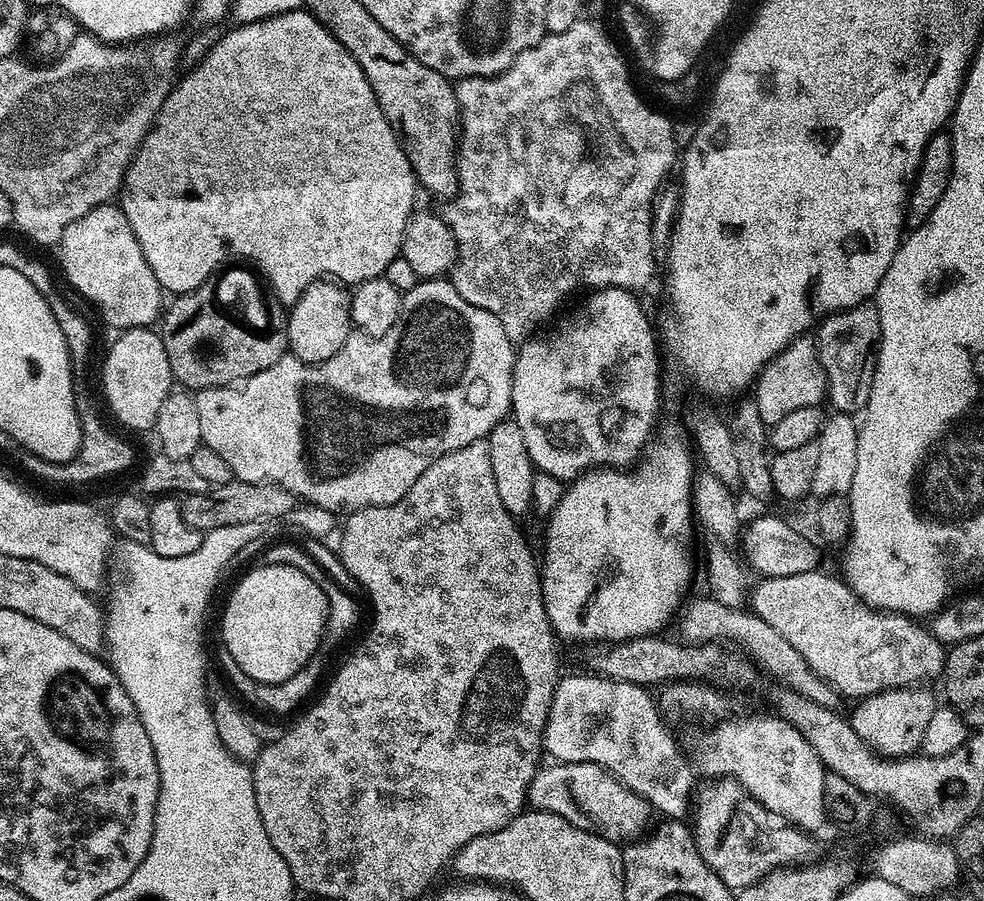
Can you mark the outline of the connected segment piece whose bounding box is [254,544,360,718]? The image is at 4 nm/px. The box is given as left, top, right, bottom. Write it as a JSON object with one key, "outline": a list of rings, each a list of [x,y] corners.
{"outline":[[[276,544],[273,548],[268,548],[258,558],[260,564],[277,564],[278,566],[294,566],[300,568],[302,574],[307,576],[315,576],[318,586],[322,586],[322,590],[328,599],[328,627],[326,629],[327,636],[321,647],[316,649],[311,658],[306,662],[306,666],[302,666],[302,670],[298,670],[298,674],[294,674],[290,678],[286,678],[286,682],[278,682],[277,684],[256,684],[256,700],[264,708],[269,708],[272,712],[277,712],[277,717],[283,718],[287,712],[292,712],[312,691],[317,691],[316,683],[320,680],[320,675],[324,672],[324,667],[328,664],[328,652],[332,652],[336,648],[339,640],[344,640],[348,636],[348,631],[355,626],[360,620],[360,608],[356,605],[356,600],[344,588],[339,588],[334,581],[328,576],[323,576],[324,568],[307,552],[304,548],[299,548],[296,544]]]}

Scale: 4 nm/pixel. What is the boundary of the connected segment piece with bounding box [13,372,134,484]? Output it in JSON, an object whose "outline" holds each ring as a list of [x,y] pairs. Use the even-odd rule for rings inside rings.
{"outline":[[[76,372],[72,376],[72,389],[74,390],[75,409],[78,410],[80,429],[82,430],[82,442],[79,446],[79,454],[69,463],[48,463],[38,458],[33,452],[25,448],[17,447],[13,459],[28,472],[38,478],[52,478],[63,480],[66,484],[86,484],[112,474],[120,474],[126,471],[134,462],[133,448],[120,437],[116,436],[108,427],[102,424],[100,412],[97,408],[99,397],[95,396],[85,373]]]}

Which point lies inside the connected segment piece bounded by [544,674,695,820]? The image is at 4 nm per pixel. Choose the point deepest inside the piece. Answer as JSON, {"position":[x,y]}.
{"position":[618,725]}

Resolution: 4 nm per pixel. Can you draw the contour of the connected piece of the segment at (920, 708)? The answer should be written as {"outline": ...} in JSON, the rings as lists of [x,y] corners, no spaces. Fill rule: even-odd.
{"outline":[[[928,686],[910,688],[891,688],[873,696],[865,696],[850,715],[852,729],[881,756],[899,758],[920,752],[922,734],[934,710],[938,707],[938,696]]]}

